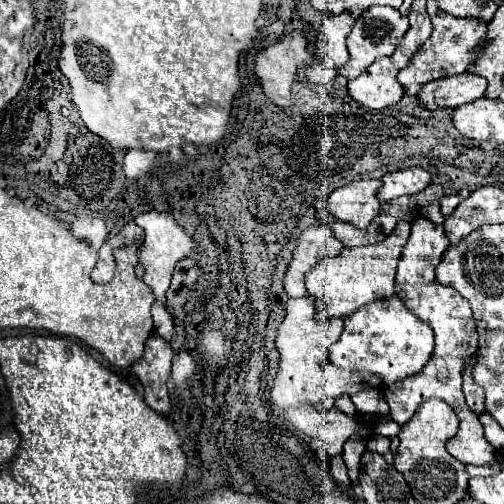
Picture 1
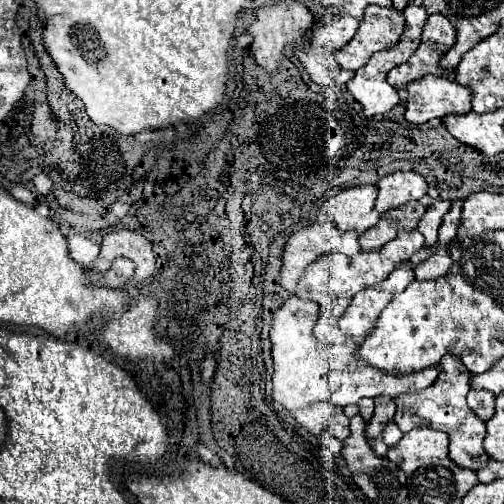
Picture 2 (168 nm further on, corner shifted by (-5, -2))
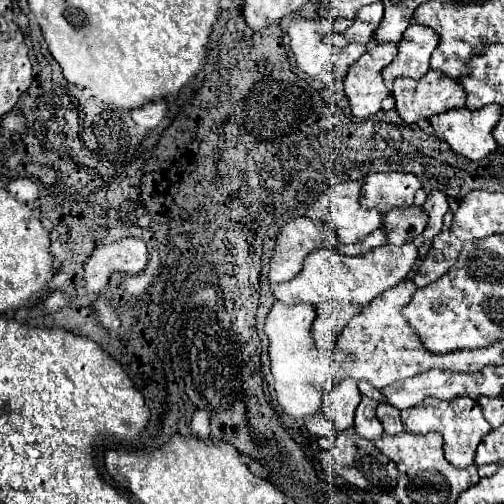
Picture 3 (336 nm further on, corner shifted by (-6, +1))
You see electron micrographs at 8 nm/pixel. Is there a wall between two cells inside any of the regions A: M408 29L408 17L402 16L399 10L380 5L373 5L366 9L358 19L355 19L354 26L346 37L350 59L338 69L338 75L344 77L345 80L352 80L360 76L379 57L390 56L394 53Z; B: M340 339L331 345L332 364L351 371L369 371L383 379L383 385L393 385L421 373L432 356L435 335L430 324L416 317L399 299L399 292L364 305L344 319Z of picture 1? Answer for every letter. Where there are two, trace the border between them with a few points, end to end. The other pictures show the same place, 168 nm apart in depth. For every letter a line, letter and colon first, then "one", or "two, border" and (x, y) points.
A: one
B: one

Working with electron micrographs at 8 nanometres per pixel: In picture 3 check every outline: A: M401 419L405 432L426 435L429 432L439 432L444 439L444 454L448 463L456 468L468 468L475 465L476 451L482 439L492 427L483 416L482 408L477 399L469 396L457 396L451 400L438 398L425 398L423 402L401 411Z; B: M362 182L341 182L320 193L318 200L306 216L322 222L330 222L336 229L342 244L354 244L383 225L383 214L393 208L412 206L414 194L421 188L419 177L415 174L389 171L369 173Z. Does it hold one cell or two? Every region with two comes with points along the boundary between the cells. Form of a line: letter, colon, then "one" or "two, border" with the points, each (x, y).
A: one
B: two, border (362, 186), (359, 189), (359, 202), (366, 207), (373, 206), (382, 215)

